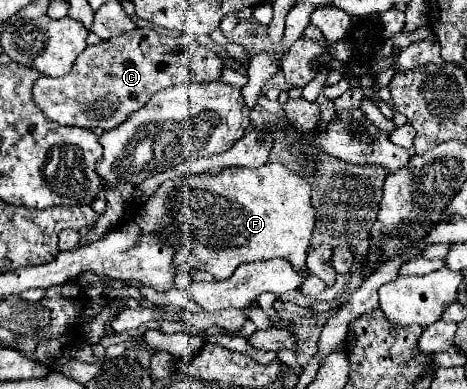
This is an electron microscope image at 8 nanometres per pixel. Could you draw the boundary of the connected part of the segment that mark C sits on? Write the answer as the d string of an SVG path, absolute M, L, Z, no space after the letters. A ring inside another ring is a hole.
M149 27L143 29L133 29L125 35L117 35L113 39L105 39L99 41L97 45L87 47L79 59L73 65L73 71L65 77L41 77L35 83L33 89L33 97L37 101L37 105L45 111L45 115L53 121L57 121L59 125L75 125L75 127L85 127L91 131L109 131L117 125L121 125L133 111L145 107L145 103L149 103L149 99L167 87L173 85L181 85L185 81L199 81L199 83L207 83L207 81L215 81L221 79L221 73L225 69L223 59L215 52L209 49L209 44L214 44L209 36L195 36L189 34L181 34L179 36L161 34Z

